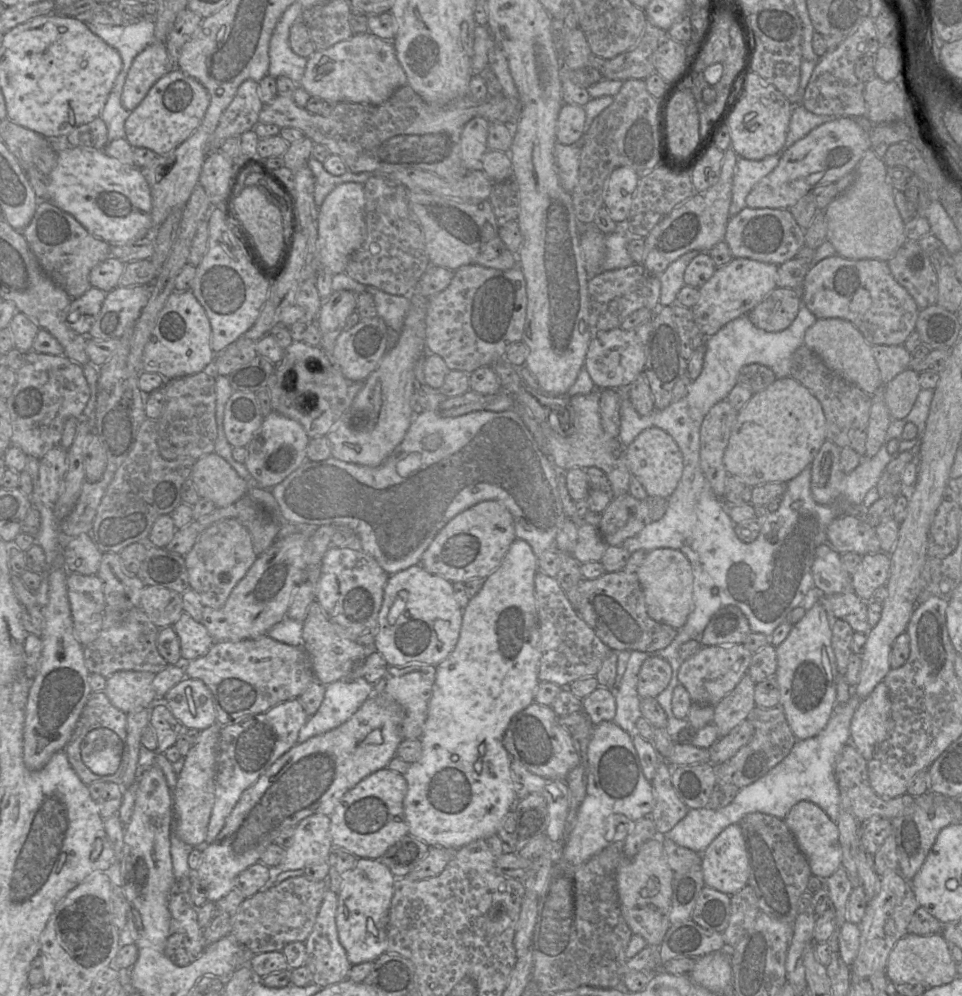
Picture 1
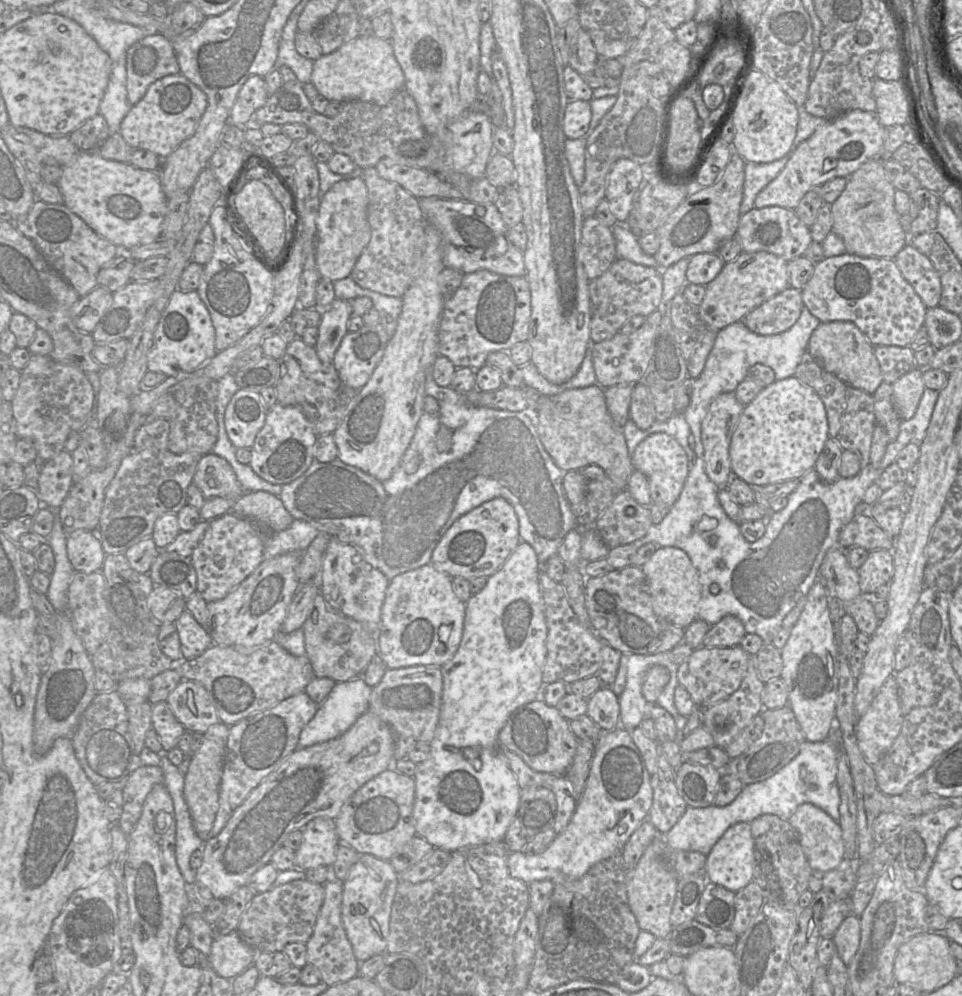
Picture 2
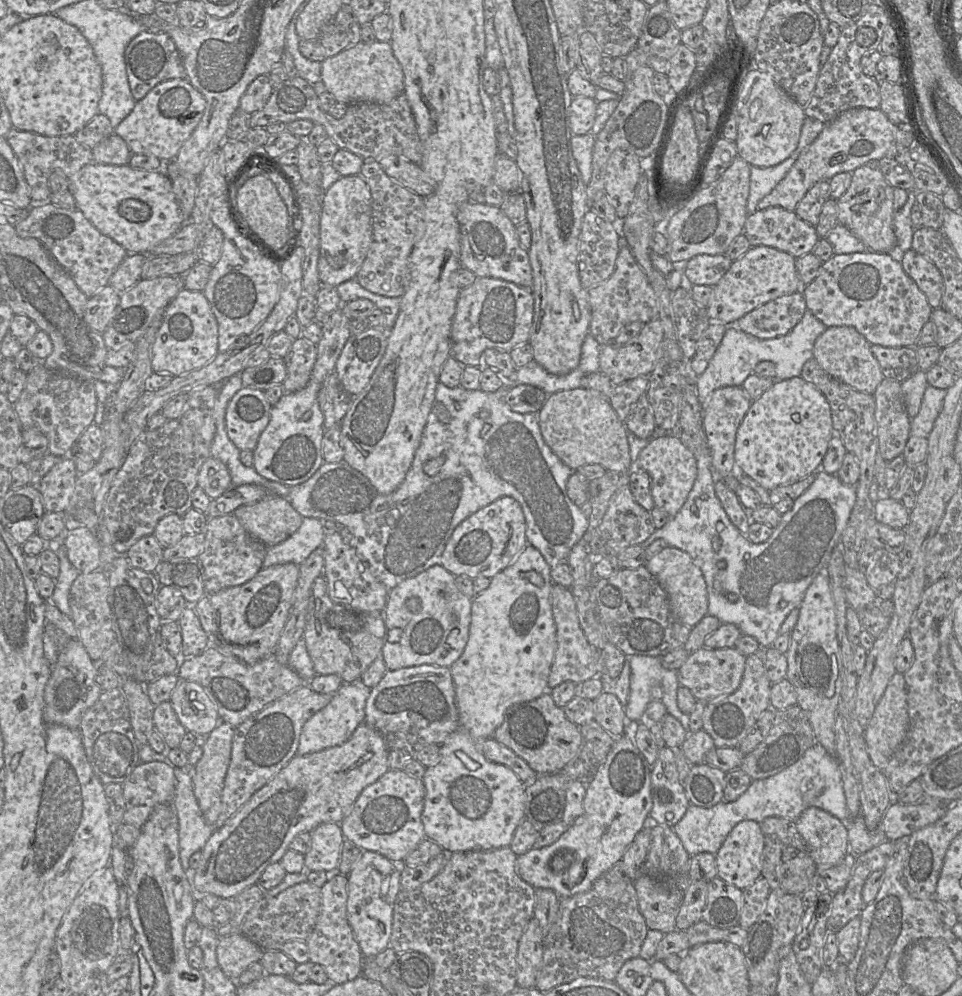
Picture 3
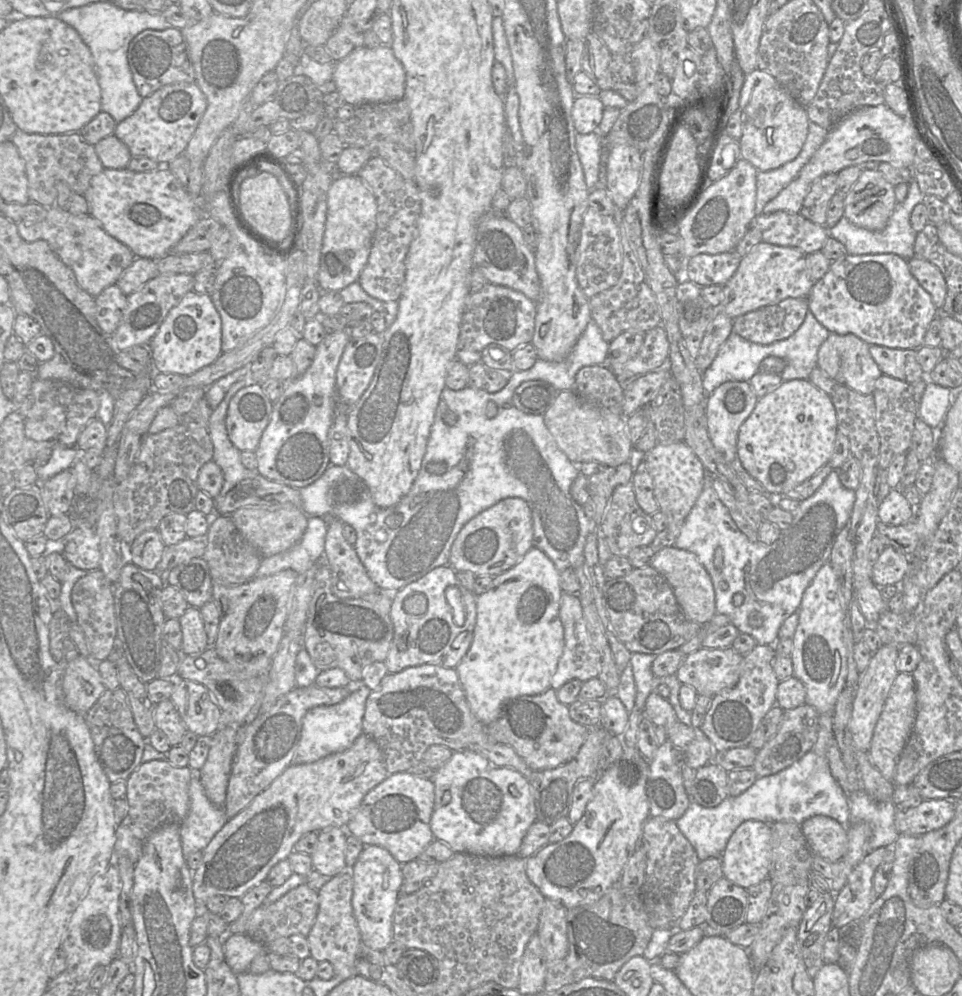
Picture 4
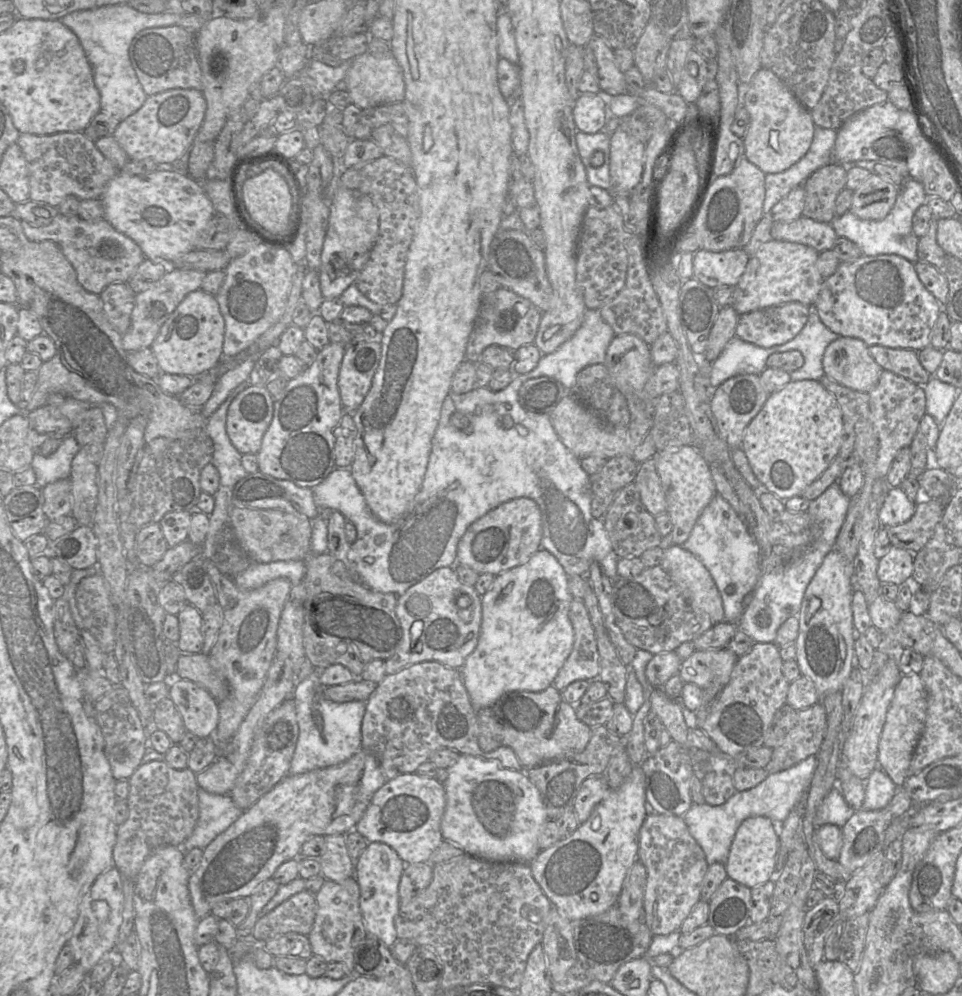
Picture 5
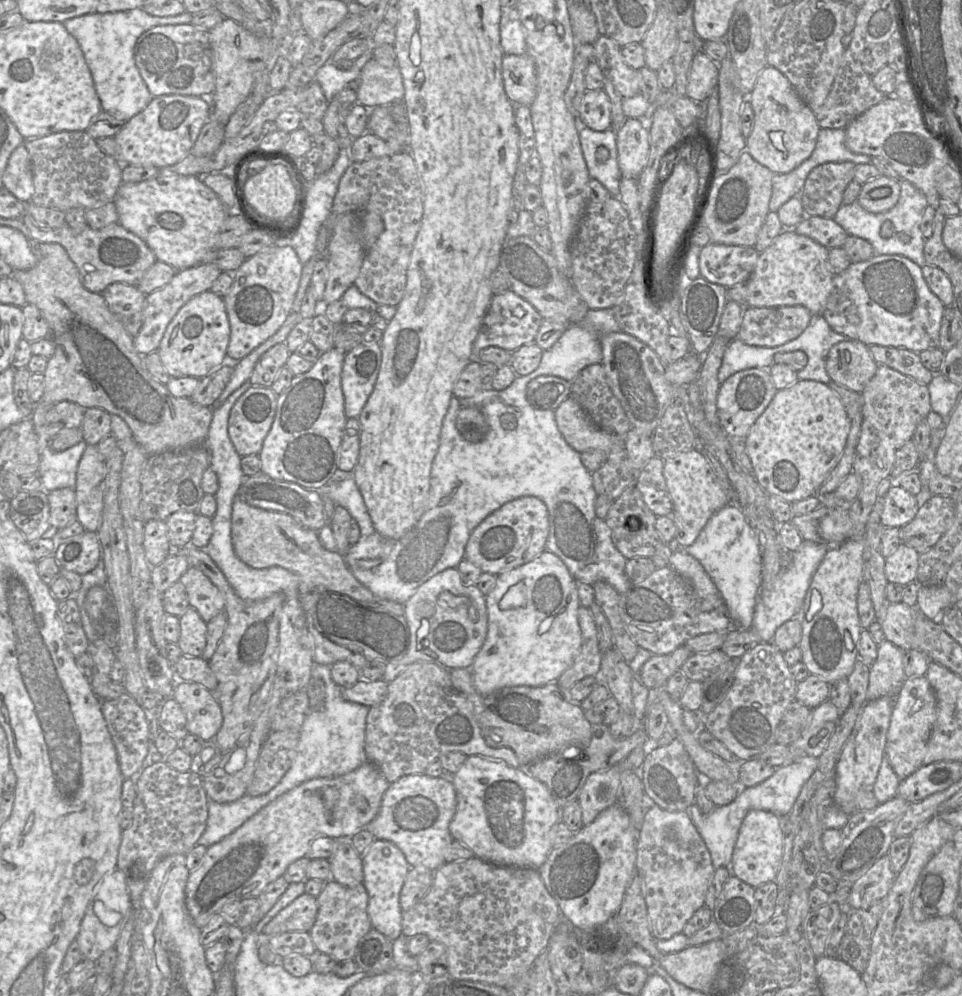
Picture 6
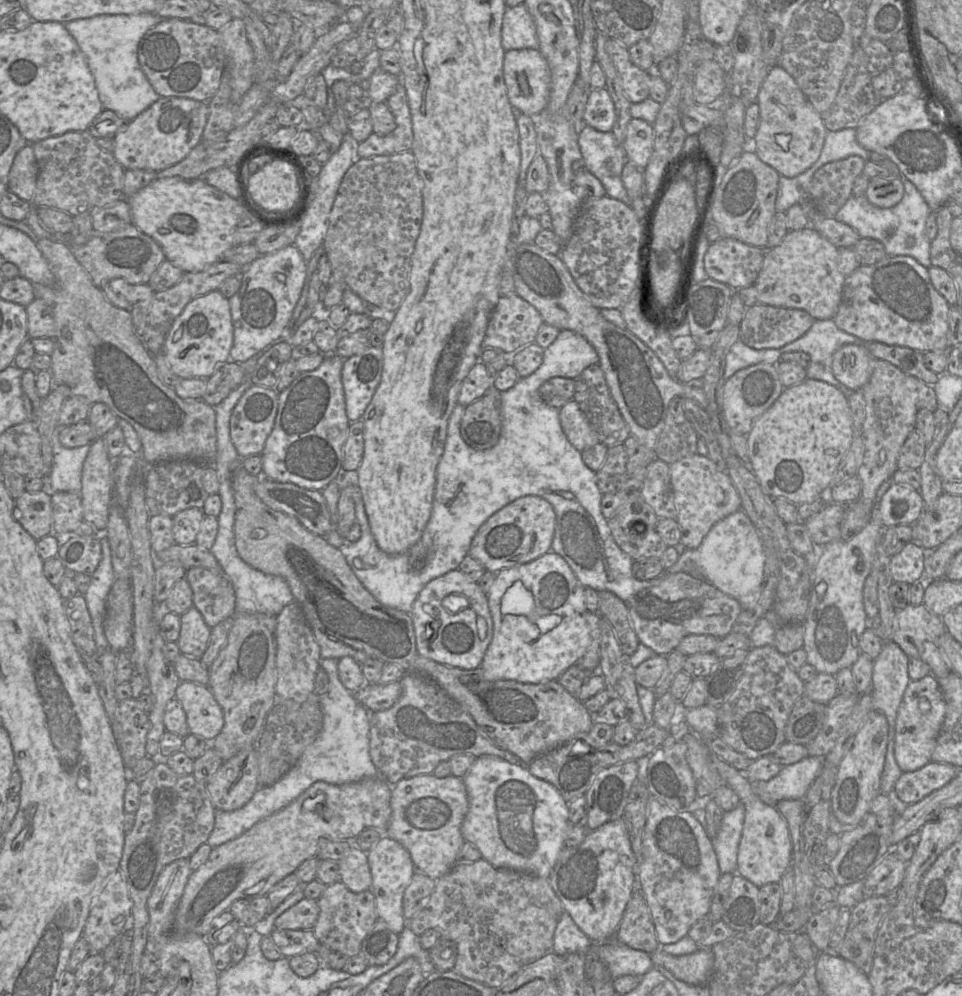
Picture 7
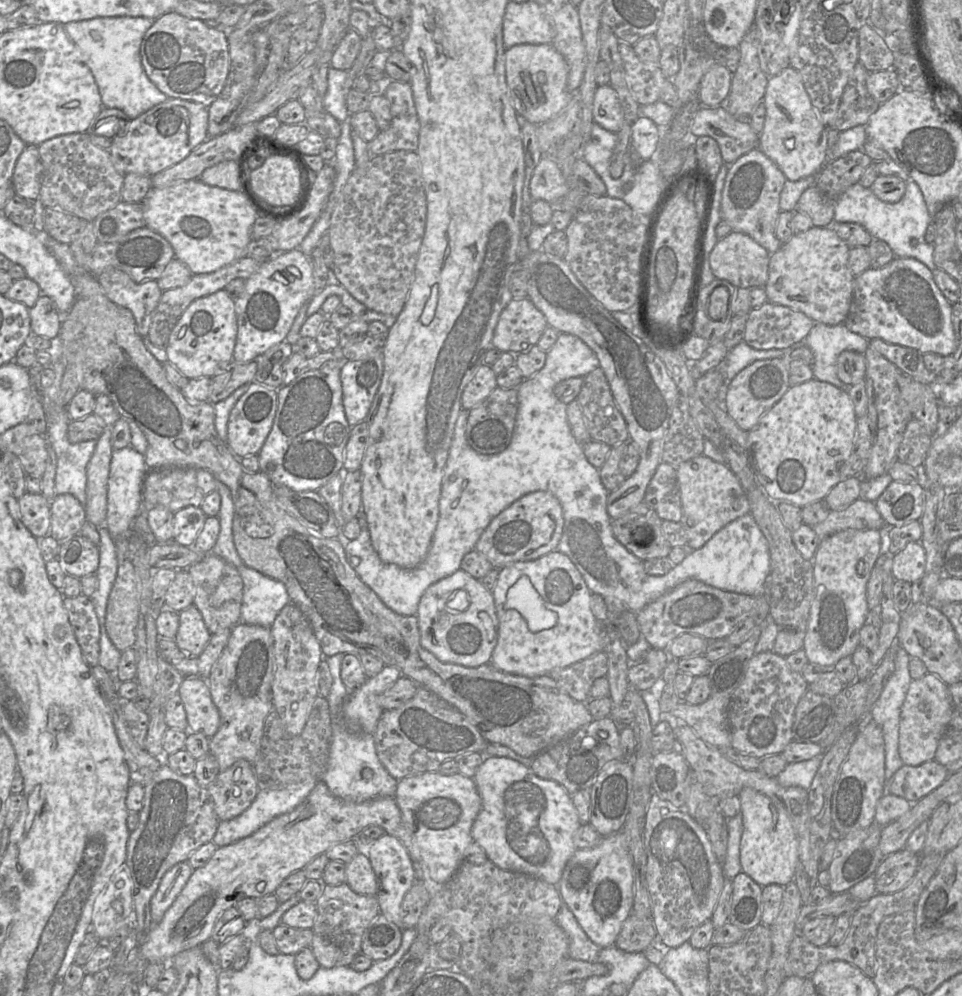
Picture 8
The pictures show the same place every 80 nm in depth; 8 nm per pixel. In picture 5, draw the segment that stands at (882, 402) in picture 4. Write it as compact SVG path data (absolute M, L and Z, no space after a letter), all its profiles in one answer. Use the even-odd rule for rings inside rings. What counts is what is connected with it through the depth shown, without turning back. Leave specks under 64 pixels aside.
M883 370L876 386L869 392L869 406L870 421L878 438L875 480L885 479L899 450L910 447L918 431L921 418L926 414L926 396L923 386Z

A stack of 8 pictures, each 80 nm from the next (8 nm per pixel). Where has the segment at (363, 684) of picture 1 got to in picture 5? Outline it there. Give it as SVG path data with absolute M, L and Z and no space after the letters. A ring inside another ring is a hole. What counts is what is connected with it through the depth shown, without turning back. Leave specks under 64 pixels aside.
M315 669L303 681L296 682L293 691L299 737L288 774L296 775L340 764L362 749L361 726L367 701L339 703L328 700L319 676L320 671Z

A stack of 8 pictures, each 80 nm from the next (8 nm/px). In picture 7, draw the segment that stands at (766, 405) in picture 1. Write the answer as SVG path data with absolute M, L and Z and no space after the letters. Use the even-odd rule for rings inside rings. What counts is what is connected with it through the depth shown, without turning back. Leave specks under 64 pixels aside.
M806 378L801 383L797 383L793 386L784 388L776 401L754 421L750 433L746 436L749 467L759 480L764 492L768 494L771 498L784 498L787 501L795 504L796 506L803 503L811 503L821 496L827 496L827 492L831 487L831 482L834 477L835 471L840 461L847 453L853 436L853 421L851 417L850 407L848 404L848 398L846 397L846 395L839 389L824 381Z

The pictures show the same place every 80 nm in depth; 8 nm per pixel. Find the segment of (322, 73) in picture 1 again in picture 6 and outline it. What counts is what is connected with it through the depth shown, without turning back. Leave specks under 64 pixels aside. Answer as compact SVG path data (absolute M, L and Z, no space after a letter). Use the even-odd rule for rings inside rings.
M372 58L363 66L359 82L357 101L368 109L404 99L403 80L397 65L385 67Z

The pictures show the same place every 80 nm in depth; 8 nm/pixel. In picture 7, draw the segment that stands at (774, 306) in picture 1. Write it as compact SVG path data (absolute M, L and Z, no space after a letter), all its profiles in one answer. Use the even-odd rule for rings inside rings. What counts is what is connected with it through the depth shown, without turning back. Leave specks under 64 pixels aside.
M757 303L745 311L739 340L753 349L778 349L803 336L814 320L801 309Z

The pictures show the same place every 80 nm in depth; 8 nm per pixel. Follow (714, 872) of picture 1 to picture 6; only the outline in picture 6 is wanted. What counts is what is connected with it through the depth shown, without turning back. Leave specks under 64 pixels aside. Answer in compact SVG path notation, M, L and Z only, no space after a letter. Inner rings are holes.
M750 810L744 817L730 864L731 874L753 888L774 881L783 855L783 818L765 810Z

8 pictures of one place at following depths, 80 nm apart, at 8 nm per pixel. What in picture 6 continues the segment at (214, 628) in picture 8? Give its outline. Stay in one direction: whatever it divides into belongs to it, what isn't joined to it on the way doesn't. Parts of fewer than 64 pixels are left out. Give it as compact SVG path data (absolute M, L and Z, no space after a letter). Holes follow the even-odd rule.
M189 566L179 579L186 589L189 605L205 622L224 612L225 600L219 589L198 568Z

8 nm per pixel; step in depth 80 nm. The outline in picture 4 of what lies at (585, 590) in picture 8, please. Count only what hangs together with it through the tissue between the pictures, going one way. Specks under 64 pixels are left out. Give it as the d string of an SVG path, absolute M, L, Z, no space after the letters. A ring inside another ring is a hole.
M533 546L516 565L505 572L494 576L489 588L482 594L477 595L477 617L473 631L473 640L466 655L456 666L456 671L471 712L485 727L497 719L501 710L501 705L507 699L523 695L539 695L550 688L551 678L556 672L558 661L564 648L564 628L559 616L560 598L562 593L563 591L560 587L560 572L546 553Z

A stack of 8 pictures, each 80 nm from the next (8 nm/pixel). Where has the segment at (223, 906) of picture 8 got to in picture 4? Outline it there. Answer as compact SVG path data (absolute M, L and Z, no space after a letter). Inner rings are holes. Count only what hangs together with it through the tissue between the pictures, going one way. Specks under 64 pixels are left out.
M365 733L360 734L343 752L330 754L312 763L292 763L246 808L229 819L202 850L201 864L192 872L192 890L197 905L205 907L205 902L213 896L241 898L247 891L265 881L273 866L288 858L303 835L333 826L345 827L364 796L388 775L377 742Z

